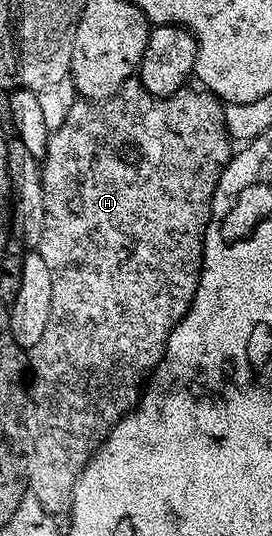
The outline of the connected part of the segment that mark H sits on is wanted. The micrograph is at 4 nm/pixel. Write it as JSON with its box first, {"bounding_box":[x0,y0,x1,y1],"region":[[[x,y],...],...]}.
{"bounding_box":[26,80,233,516],"region":[[[128,80],[117,94],[101,99],[99,102],[76,100],[73,108],[69,108],[69,116],[65,116],[65,124],[51,131],[51,139],[47,145],[47,154],[41,159],[43,167],[43,187],[45,188],[45,232],[41,232],[38,253],[45,260],[45,265],[51,269],[53,276],[53,304],[49,308],[49,325],[41,340],[29,347],[29,406],[35,409],[33,418],[33,437],[31,440],[31,457],[27,459],[26,489],[38,500],[41,508],[50,514],[59,516],[61,512],[70,511],[71,493],[79,479],[79,473],[87,467],[91,455],[99,449],[107,434],[119,421],[132,410],[140,401],[141,391],[155,367],[163,361],[163,353],[167,347],[173,328],[187,314],[192,300],[199,287],[199,273],[203,270],[203,241],[207,235],[207,222],[211,219],[211,201],[223,175],[223,169],[230,164],[233,157],[233,139],[226,128],[224,103],[218,102],[215,112],[201,114],[197,118],[197,128],[193,134],[187,130],[187,102],[183,108],[179,106],[179,97],[170,94],[168,98],[155,98],[138,80]]]}

